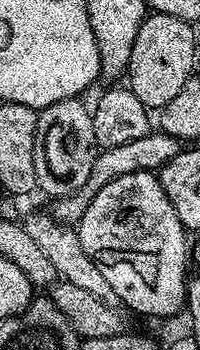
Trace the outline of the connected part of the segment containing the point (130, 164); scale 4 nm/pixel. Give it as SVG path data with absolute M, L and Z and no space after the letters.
M151 129L144 137L136 137L136 141L128 141L124 145L101 148L94 156L92 173L88 177L86 184L80 189L76 189L76 193L61 196L55 202L58 204L52 208L54 218L60 223L77 225L84 217L88 205L92 205L92 197L96 197L96 193L100 193L100 189L104 189L104 185L108 185L116 176L136 173L137 171L153 171L157 173L161 171L165 163L172 161L172 157L176 157L183 150L183 140L172 137L161 129Z

